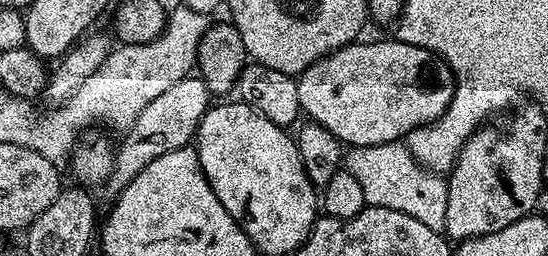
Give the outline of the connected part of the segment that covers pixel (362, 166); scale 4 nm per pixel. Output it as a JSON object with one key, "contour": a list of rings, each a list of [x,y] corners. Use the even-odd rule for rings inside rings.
{"contour":[[[396,141],[349,149],[345,153],[344,168],[361,185],[367,207],[398,210],[400,213],[410,214],[410,218],[418,218],[418,222],[430,226],[430,230],[444,232],[447,179],[441,173],[418,163],[405,143]]]}

